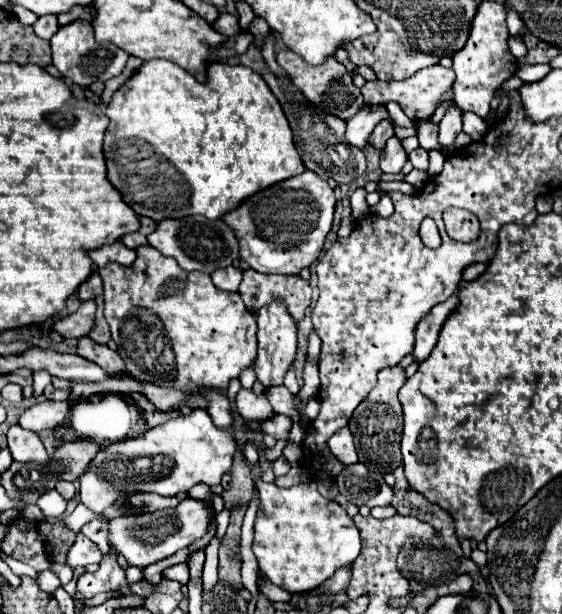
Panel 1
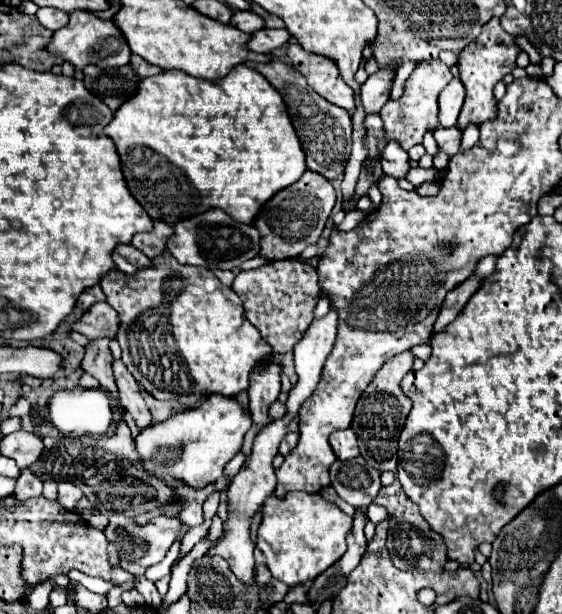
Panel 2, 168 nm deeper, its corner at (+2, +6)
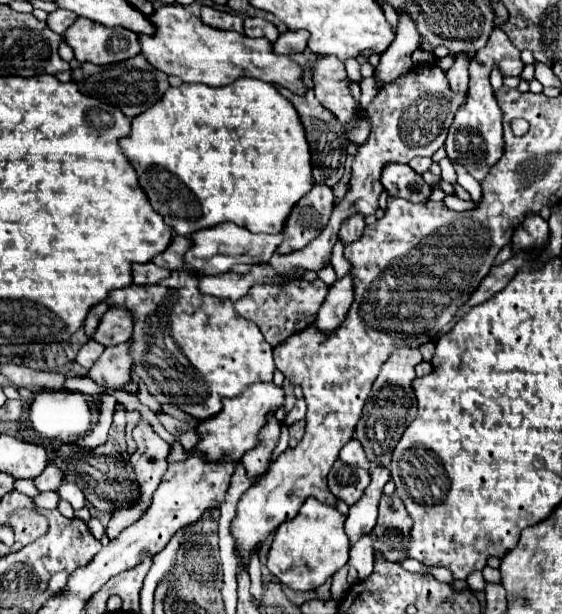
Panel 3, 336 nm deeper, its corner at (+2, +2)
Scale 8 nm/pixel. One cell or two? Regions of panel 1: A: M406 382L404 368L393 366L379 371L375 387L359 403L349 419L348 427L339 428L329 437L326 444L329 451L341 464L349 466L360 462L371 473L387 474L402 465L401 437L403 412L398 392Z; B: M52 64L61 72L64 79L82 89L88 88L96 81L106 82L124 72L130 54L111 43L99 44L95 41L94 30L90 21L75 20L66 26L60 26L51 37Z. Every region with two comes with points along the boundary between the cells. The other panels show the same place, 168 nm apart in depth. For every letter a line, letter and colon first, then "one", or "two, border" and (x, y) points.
A: two, border (348, 426), (353, 438), (358, 461)
B: one

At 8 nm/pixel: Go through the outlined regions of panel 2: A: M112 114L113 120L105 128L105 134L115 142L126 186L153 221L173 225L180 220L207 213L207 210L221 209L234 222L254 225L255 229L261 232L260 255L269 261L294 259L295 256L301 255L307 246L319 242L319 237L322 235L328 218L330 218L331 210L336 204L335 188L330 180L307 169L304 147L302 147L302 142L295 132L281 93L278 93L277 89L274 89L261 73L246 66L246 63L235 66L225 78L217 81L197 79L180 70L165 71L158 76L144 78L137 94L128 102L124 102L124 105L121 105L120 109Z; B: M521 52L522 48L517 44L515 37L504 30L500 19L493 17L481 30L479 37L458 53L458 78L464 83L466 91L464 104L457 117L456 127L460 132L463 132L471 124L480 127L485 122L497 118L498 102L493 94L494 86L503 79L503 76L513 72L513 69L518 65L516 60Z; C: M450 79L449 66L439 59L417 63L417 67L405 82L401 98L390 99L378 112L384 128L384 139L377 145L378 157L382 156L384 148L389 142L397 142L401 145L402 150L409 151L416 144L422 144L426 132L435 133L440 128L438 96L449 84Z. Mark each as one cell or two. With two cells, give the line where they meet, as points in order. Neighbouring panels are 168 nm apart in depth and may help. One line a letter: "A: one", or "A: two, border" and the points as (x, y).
A: two, border (307, 169), (298, 180), (281, 189), (260, 210), (254, 224)
B: one
C: one

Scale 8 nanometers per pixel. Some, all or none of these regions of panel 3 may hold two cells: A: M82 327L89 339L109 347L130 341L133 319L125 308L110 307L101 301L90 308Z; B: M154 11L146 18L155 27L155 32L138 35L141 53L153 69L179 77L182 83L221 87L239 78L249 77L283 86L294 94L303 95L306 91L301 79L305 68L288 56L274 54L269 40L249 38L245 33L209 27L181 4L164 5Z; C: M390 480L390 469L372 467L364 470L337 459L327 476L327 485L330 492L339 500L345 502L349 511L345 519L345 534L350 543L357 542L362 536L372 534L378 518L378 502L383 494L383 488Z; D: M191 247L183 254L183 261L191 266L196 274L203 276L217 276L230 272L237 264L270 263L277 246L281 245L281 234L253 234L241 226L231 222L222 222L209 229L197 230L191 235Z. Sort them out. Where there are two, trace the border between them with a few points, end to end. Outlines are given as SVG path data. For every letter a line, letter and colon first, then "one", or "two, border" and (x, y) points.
A: two, border (110, 307), (99, 318), (99, 323), (92, 333), (92, 338)
B: one
C: two, border (370, 470), (369, 483), (358, 500), (350, 506)
D: one

